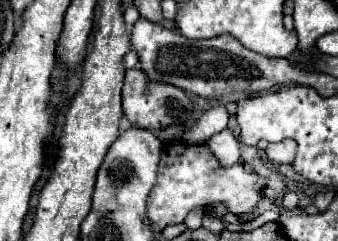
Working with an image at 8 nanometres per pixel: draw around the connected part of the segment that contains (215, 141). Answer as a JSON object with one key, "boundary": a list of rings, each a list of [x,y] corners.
{"boundary":[[[224,129],[224,131],[216,133],[214,137],[210,137],[210,139],[206,141],[206,145],[208,145],[208,149],[212,151],[212,155],[220,161],[220,165],[222,165],[224,169],[228,169],[230,165],[238,163],[238,159],[240,159],[238,141],[236,141],[236,137],[232,135],[230,129]]]}

